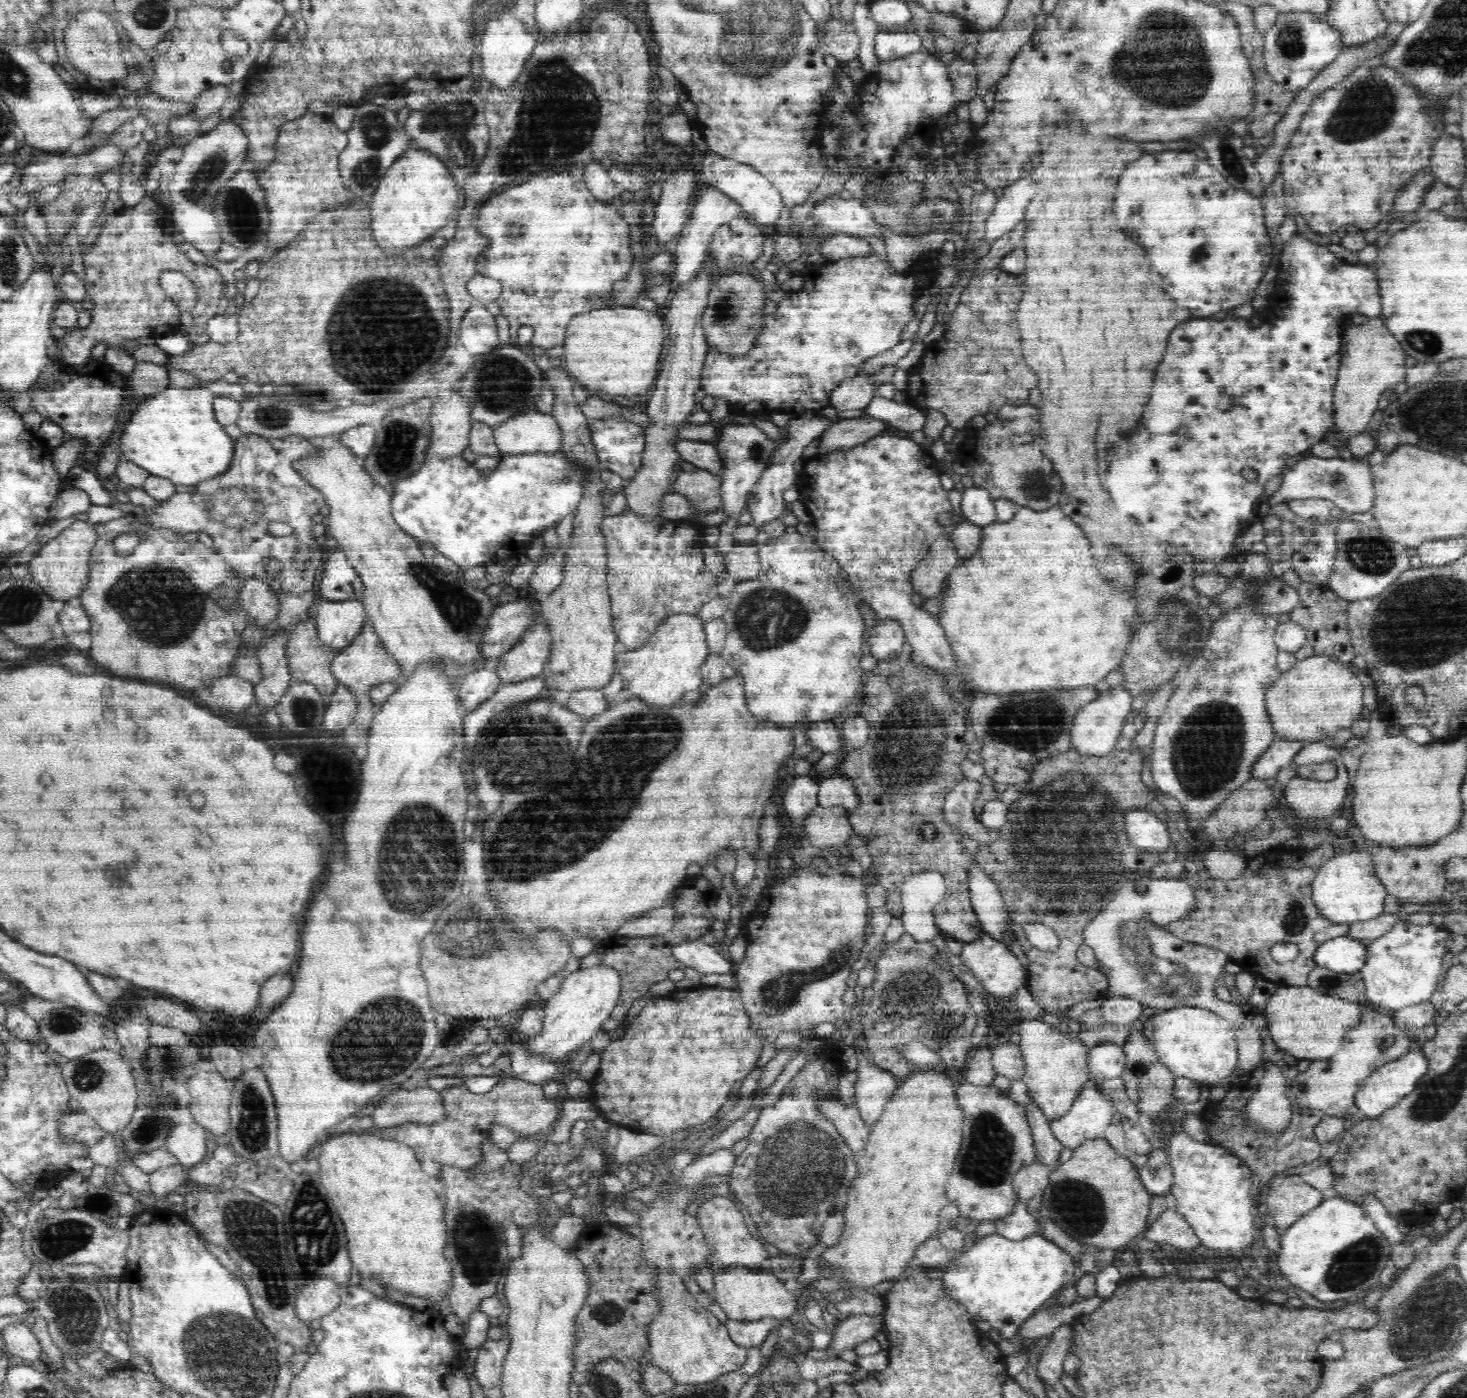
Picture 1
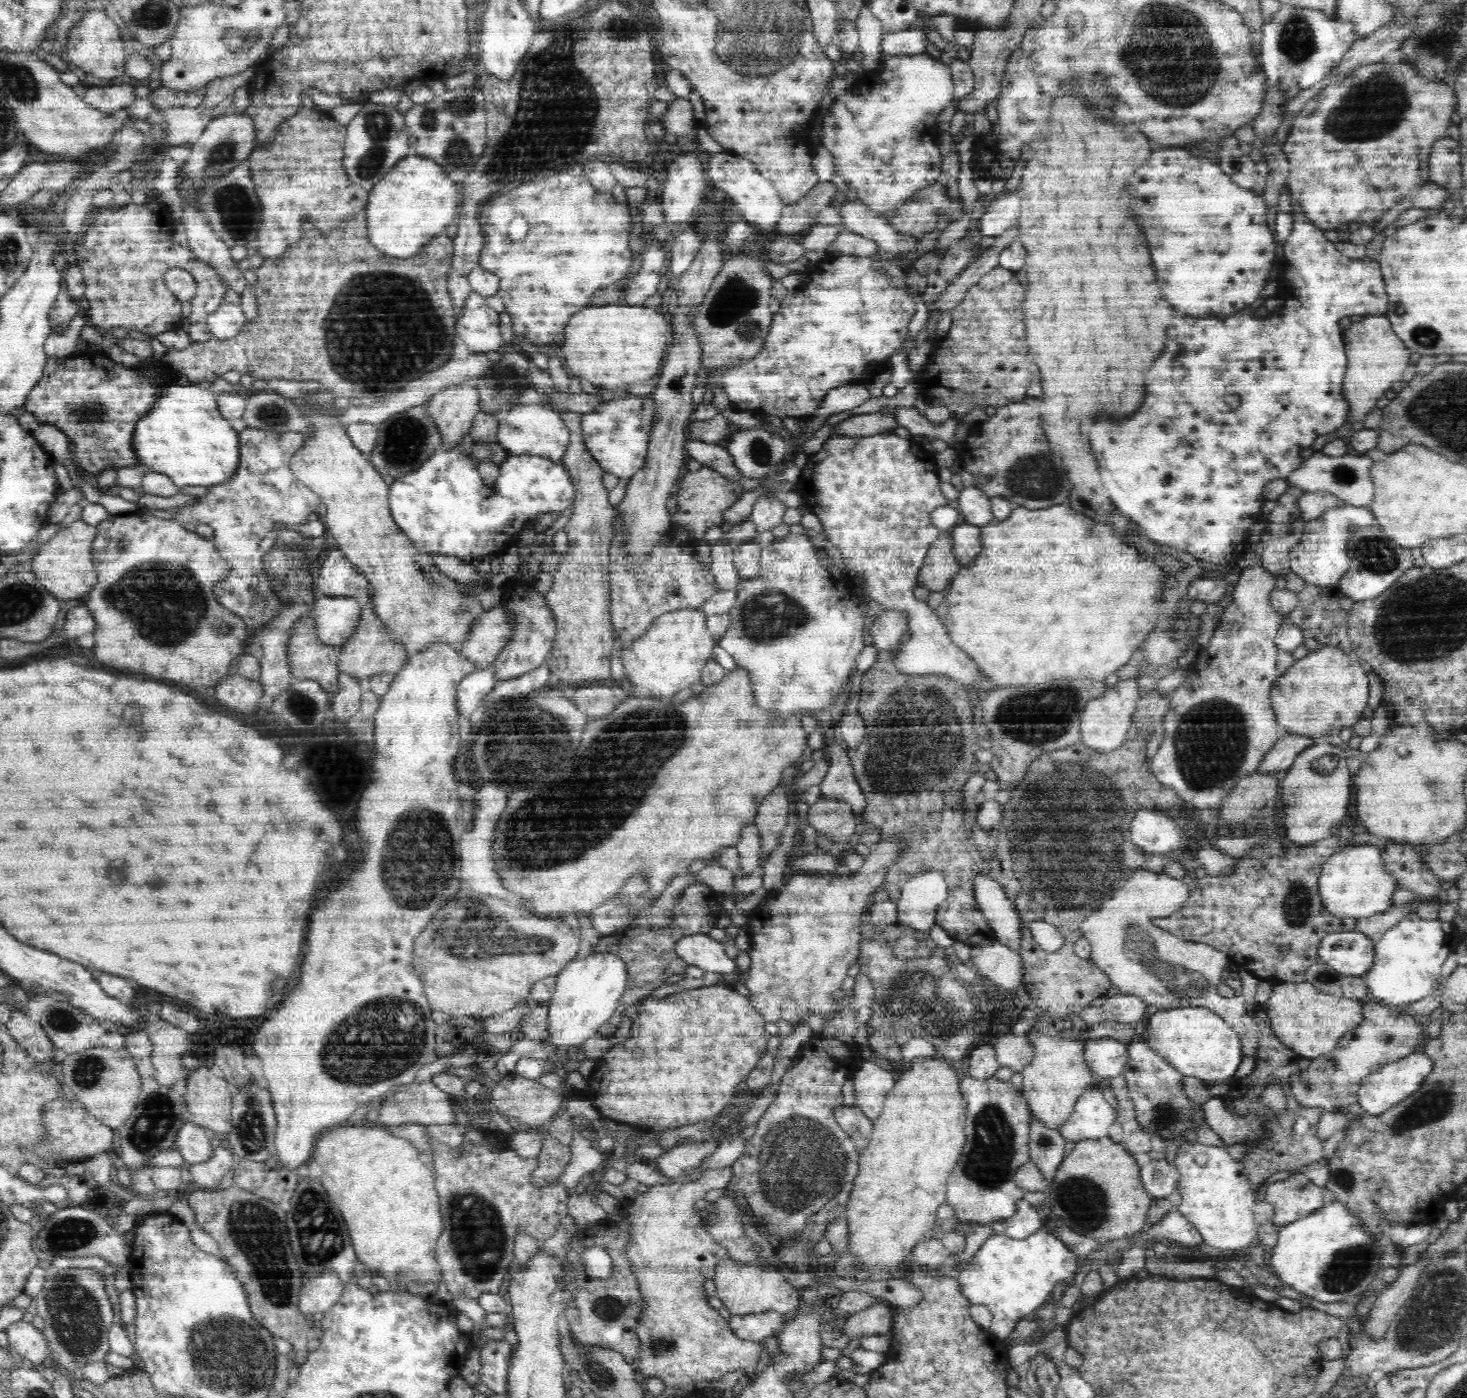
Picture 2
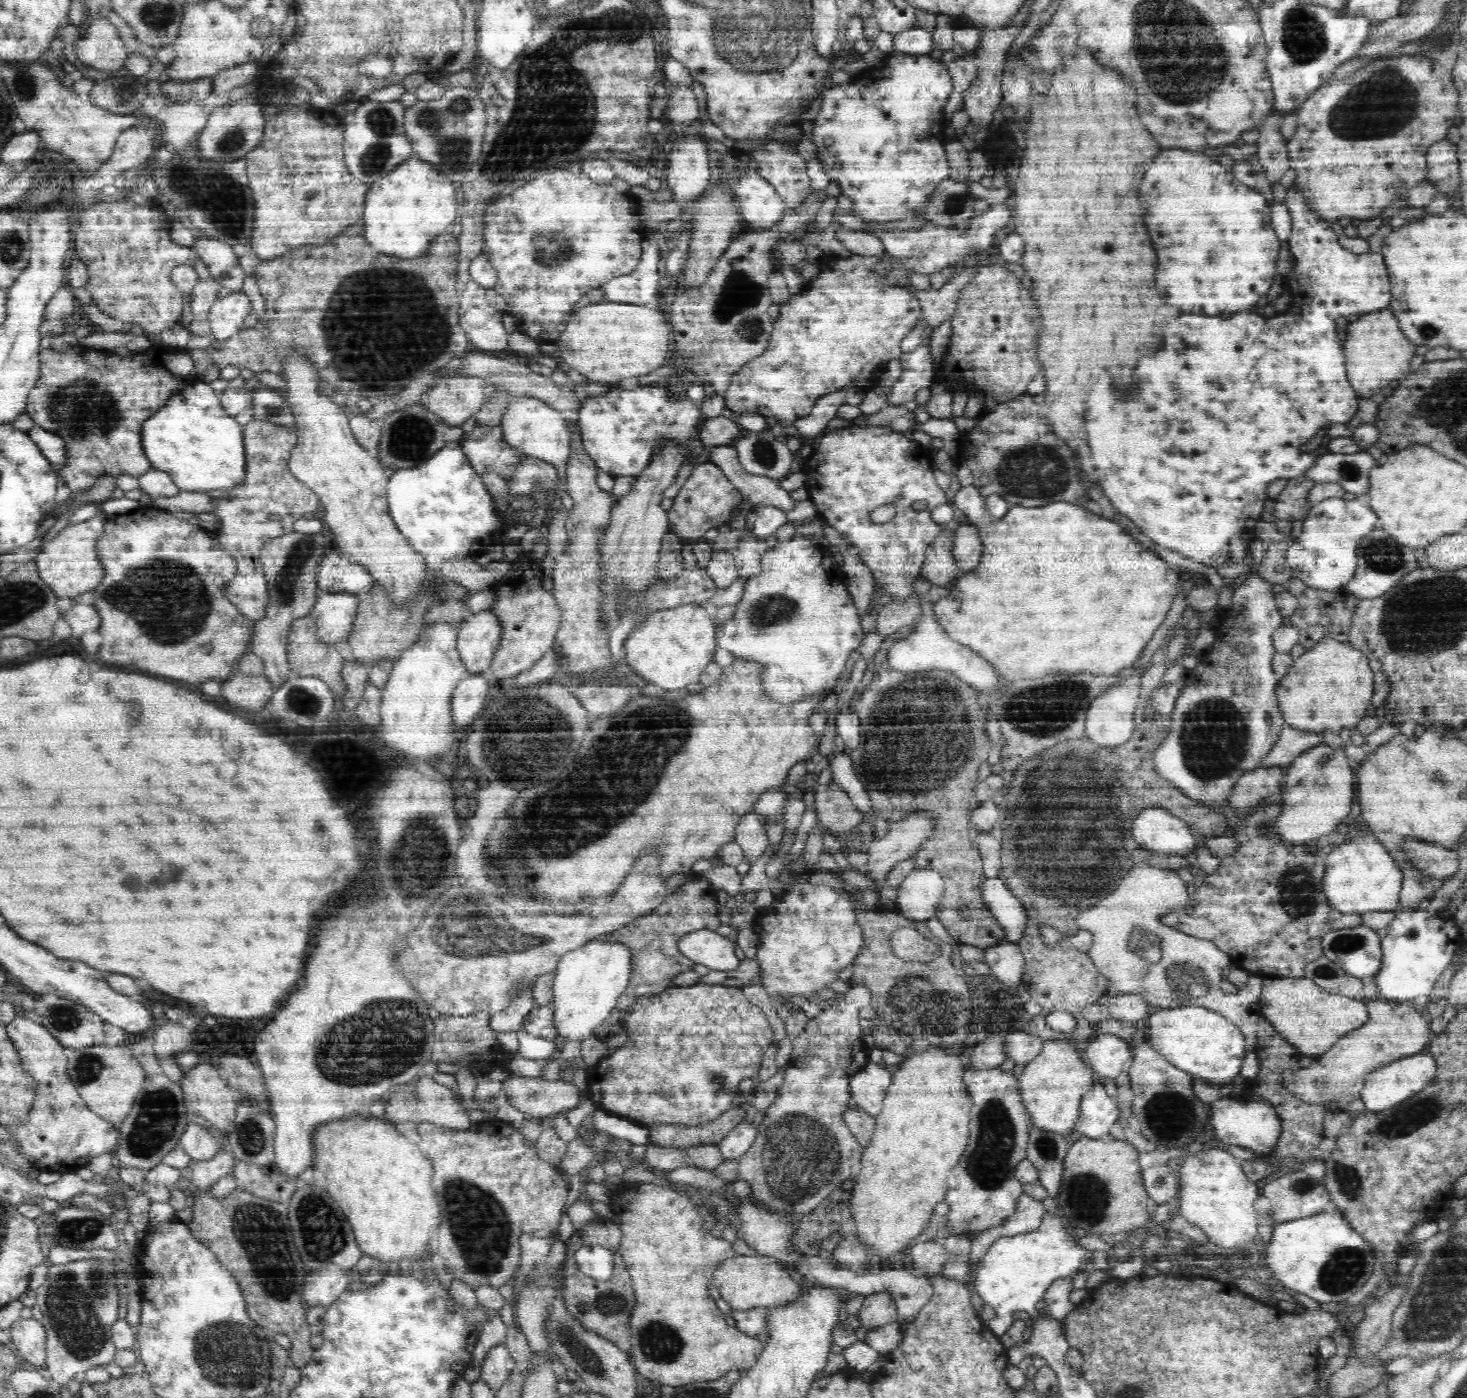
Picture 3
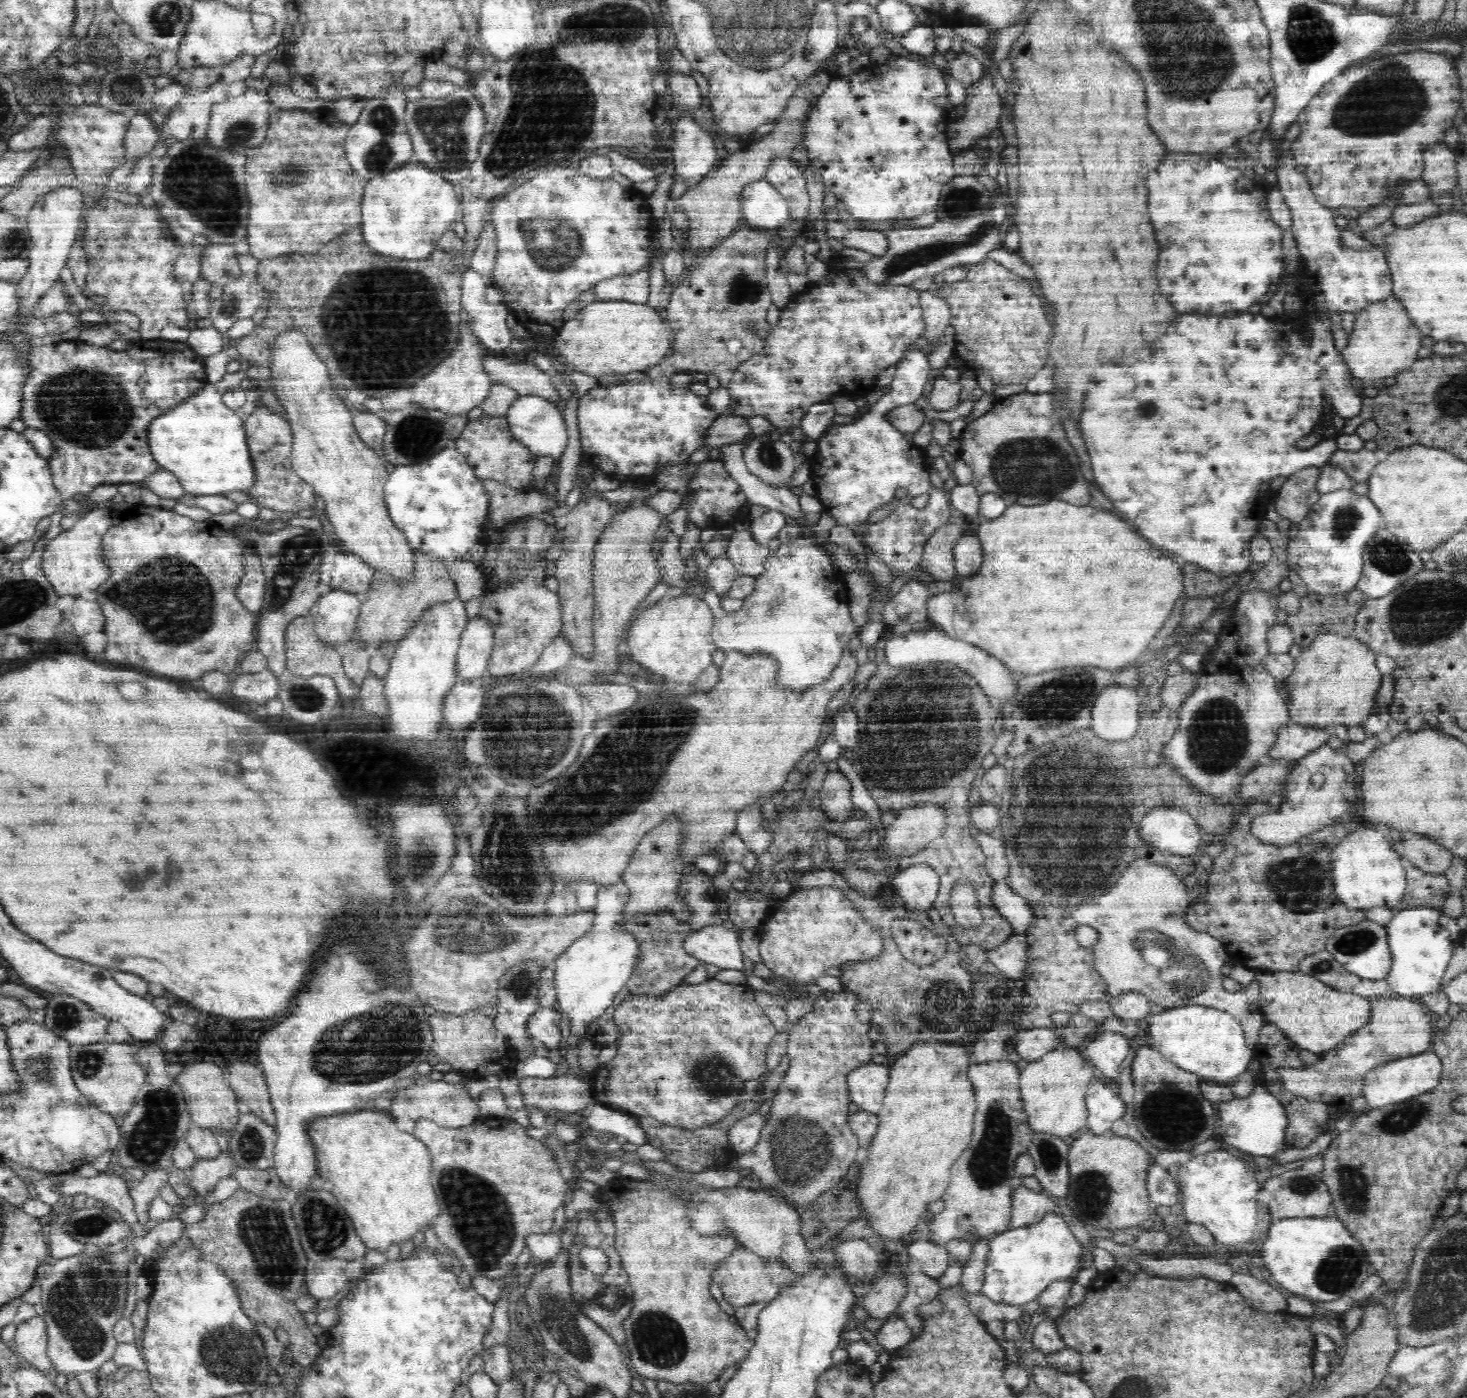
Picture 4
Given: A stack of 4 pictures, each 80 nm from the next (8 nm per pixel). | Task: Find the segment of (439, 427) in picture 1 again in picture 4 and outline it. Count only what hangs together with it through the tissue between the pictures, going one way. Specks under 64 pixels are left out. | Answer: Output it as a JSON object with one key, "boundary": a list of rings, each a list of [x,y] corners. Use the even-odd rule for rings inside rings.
{"boundary":[[[462,326],[462,334],[459,337],[459,346],[454,350],[450,357],[447,357],[441,364],[434,367],[432,372],[426,374],[424,380],[416,381],[410,387],[411,398],[414,404],[423,406],[429,410],[441,410],[446,414],[458,416],[466,414],[474,408],[478,408],[489,395],[490,387],[493,382],[490,380],[489,373],[485,371],[486,352],[482,347],[482,342],[477,336],[472,336],[466,326]]]}

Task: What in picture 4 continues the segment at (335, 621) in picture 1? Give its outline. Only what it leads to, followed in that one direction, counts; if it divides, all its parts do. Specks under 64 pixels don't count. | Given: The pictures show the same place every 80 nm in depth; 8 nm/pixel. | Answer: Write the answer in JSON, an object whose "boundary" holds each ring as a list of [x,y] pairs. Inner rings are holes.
{"boundary":[[[333,588],[321,596],[309,612],[321,641],[337,645],[356,638],[357,618],[361,614],[356,593]]]}

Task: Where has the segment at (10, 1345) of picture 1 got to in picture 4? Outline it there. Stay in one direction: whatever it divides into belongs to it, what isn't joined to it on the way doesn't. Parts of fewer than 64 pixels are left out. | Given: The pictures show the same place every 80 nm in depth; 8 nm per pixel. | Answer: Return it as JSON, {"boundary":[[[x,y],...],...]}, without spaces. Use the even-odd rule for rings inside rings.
{"boundary":[[[37,1315],[35,1318],[18,1324],[13,1339],[16,1344],[16,1354],[25,1358],[35,1369],[53,1368],[47,1352],[47,1326],[41,1317]]]}

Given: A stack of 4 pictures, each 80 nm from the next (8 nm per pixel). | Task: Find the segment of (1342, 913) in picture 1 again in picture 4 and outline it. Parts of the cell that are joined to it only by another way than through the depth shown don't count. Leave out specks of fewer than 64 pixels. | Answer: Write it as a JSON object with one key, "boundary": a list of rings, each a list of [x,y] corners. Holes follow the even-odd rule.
{"boundary":[[[1368,824],[1362,826],[1366,828],[1354,828],[1352,834],[1348,830],[1348,835],[1333,850],[1333,893],[1350,909],[1401,906],[1407,883],[1405,859],[1378,830]]]}

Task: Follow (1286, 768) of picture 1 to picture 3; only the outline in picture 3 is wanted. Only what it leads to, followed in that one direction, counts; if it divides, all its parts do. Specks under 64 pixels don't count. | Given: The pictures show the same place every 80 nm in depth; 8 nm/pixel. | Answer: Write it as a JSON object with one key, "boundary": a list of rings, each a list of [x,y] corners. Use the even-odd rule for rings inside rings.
{"boundary":[[[1285,724],[1279,740],[1262,760],[1262,766],[1265,768],[1288,767],[1300,754],[1322,743],[1324,743],[1323,734],[1300,731]]]}

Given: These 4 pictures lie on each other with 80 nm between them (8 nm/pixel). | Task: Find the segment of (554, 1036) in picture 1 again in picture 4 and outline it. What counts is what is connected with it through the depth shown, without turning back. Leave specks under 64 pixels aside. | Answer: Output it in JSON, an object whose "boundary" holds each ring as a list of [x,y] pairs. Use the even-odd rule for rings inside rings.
{"boundary":[[[624,882],[612,888],[598,888],[596,902],[594,924],[590,930],[574,940],[574,944],[570,944],[555,960],[555,1008],[570,1020],[570,1032],[578,1038],[589,1037],[591,1024],[613,1005],[618,992],[626,988],[639,955],[638,941],[632,933],[624,932],[625,926],[620,924],[625,922],[620,916],[622,906],[628,902],[628,888]]]}

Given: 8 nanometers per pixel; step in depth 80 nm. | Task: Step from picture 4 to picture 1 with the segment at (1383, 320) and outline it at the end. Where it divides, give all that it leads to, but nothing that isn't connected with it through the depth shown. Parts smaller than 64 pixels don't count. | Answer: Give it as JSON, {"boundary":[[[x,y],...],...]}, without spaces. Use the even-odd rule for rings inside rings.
{"boundary":[[[1372,317],[1366,324],[1347,325],[1342,335],[1342,354],[1344,358],[1334,390],[1336,422],[1334,428],[1326,431],[1322,438],[1338,451],[1342,450],[1343,442],[1367,431],[1366,426],[1372,414],[1378,410],[1378,399],[1384,390],[1404,380],[1404,361],[1407,357],[1401,342],[1385,327],[1380,317]]]}

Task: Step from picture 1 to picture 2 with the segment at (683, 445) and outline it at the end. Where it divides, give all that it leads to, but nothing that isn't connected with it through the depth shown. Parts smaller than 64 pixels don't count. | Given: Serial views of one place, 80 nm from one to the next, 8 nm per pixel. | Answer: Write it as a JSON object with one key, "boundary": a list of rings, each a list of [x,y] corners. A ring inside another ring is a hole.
{"boundary":[[[688,439],[685,442],[685,452],[692,460],[700,462],[701,466],[713,468],[731,482],[740,483],[740,487],[743,488],[744,492],[758,488],[758,483],[759,486],[762,486],[760,481],[762,478],[754,480],[753,478],[741,476],[737,465],[734,464],[733,456],[726,452],[722,444],[708,444],[699,440]]]}

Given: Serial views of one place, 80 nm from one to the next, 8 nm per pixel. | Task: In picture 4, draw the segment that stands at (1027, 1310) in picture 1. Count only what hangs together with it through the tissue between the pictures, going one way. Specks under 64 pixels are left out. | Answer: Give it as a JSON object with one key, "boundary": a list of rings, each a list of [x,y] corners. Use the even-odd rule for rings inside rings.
{"boundary":[[[1047,1213],[1034,1224],[1010,1229],[991,1240],[981,1293],[996,1304],[1032,1309],[1036,1298],[1052,1282],[1072,1277],[1081,1266],[1084,1252],[1066,1220],[1059,1214]]]}

